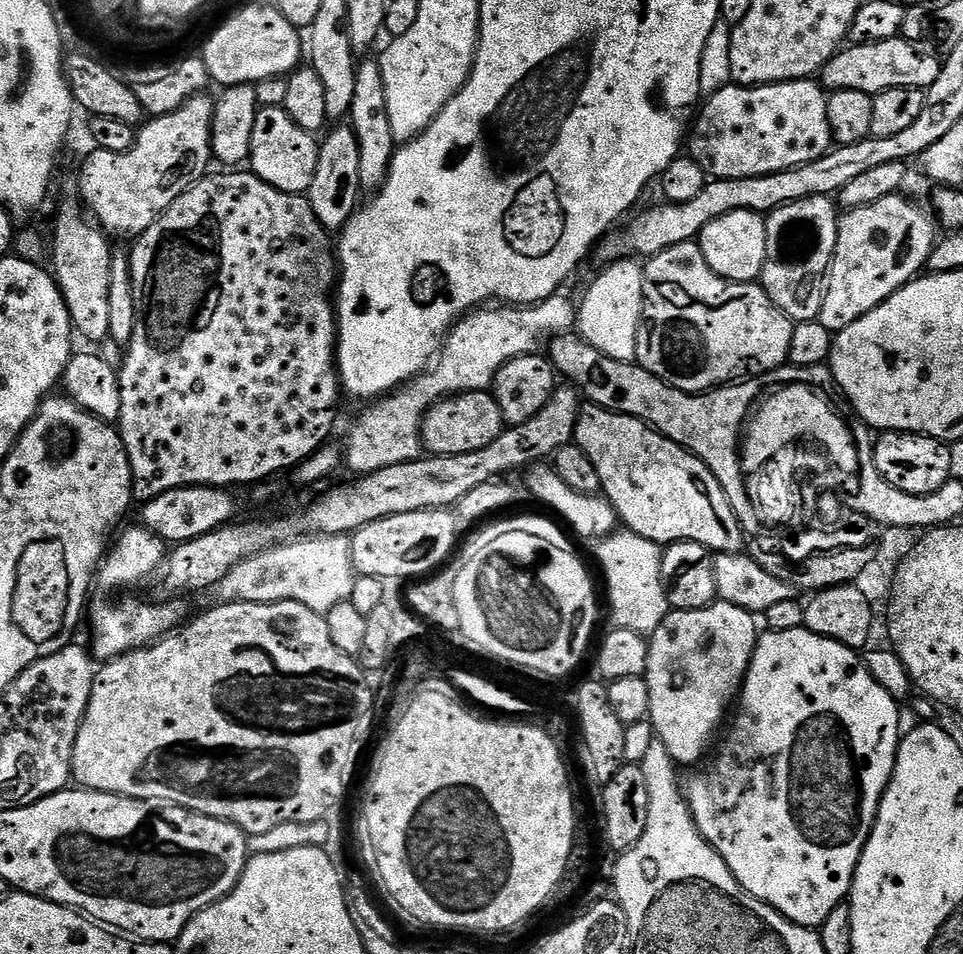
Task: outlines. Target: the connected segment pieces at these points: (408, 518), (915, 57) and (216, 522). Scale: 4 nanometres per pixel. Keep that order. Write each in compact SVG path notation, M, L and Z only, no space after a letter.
M431 508L414 514L394 514L390 518L370 522L350 536L356 571L359 575L376 576L385 582L427 577L435 573L455 550L456 524L457 517L442 508Z
M897 38L878 42L877 44L852 44L841 47L836 55L826 62L822 69L822 84L825 89L862 90L863 92L885 92L891 88L923 88L929 89L941 72L941 61L931 56L919 44L911 44L908 40Z
M193 484L190 488L175 488L158 494L143 505L143 527L158 534L169 545L185 544L187 540L210 534L237 519L233 493L226 488L207 488L205 484Z

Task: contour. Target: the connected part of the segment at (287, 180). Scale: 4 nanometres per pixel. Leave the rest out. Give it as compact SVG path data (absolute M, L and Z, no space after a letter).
M260 108L254 118L254 134L250 134L250 170L262 182L283 192L307 193L314 182L314 170L318 170L320 144L311 132L302 130L294 118L282 108Z

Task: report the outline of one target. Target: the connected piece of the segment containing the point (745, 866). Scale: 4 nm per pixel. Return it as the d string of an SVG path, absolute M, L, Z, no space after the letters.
M805 627L785 632L768 630L765 633L765 636L763 633L756 641L748 675L744 678L744 687L738 697L740 713L737 714L720 753L713 758L708 772L696 772L686 780L686 799L702 838L706 838L708 845L724 859L738 883L750 894L754 894L754 898L766 902L788 920L793 920L803 928L816 930L826 922L826 918L830 918L830 910L849 899L852 879L876 821L880 799L884 797L884 791L892 781L896 751L900 748L902 739L901 705L873 678L867 663L861 657L859 660L856 657L859 655L844 644L814 634Z

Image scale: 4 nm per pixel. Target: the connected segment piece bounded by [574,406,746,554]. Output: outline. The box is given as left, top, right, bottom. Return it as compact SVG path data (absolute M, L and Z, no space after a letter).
M595 406L585 407L581 411L574 440L582 450L586 450L590 462L594 462L598 478L602 478L603 495L614 506L619 523L627 531L637 532L642 538L661 546L693 540L716 554L745 551L746 533L738 518L734 518L734 510L730 510L730 502L726 502L726 494L718 478L710 474L708 467L694 453L666 439L643 420Z

